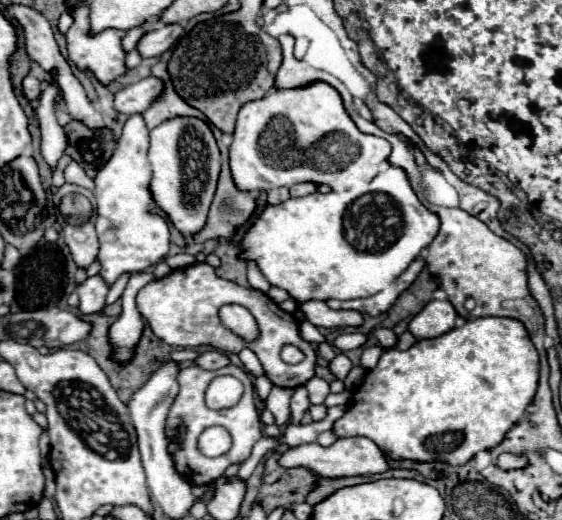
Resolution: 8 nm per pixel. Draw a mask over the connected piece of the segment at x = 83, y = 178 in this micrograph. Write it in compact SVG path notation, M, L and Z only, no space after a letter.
M70 163L68 167L66 167L66 171L64 171L64 177L66 177L66 181L68 183L76 183L76 185L82 185L82 187L88 187L90 191L94 189L94 181L80 169L80 165L78 163Z

